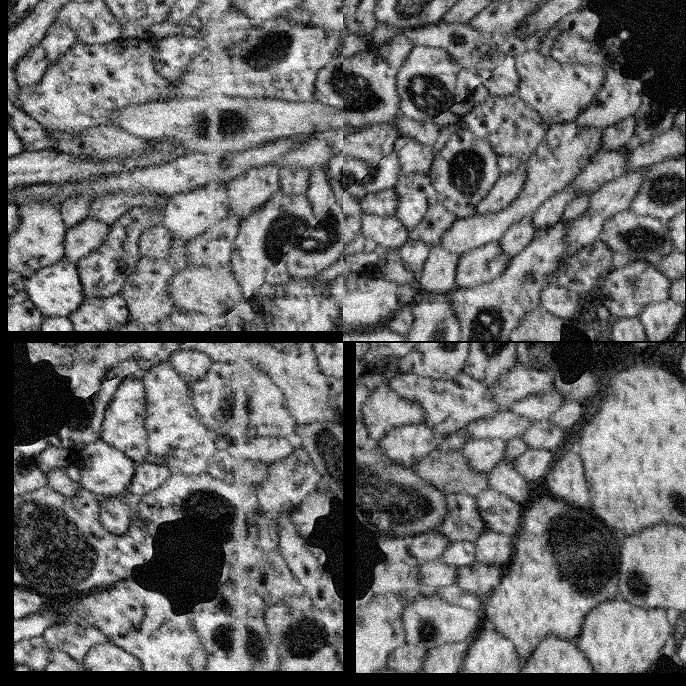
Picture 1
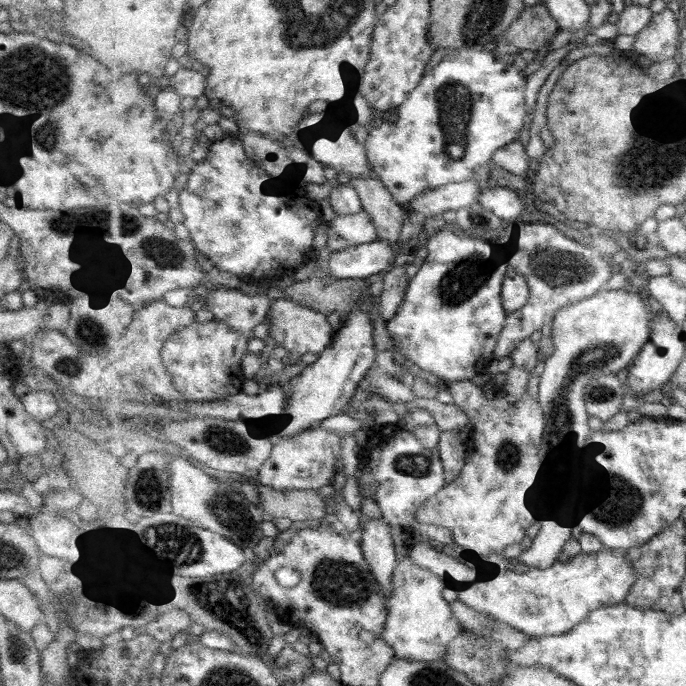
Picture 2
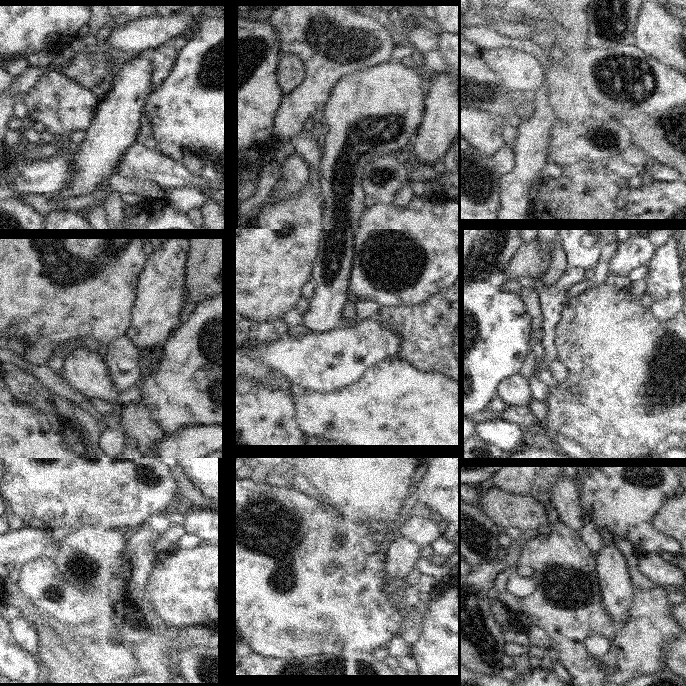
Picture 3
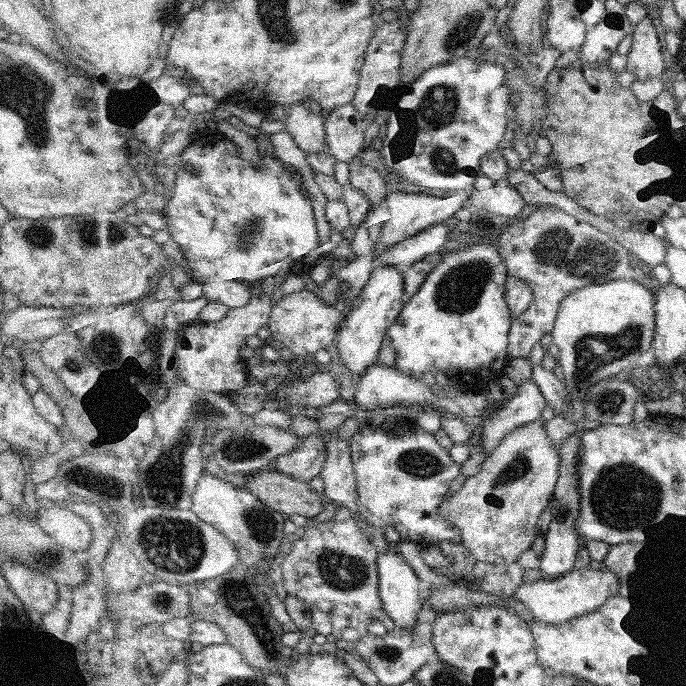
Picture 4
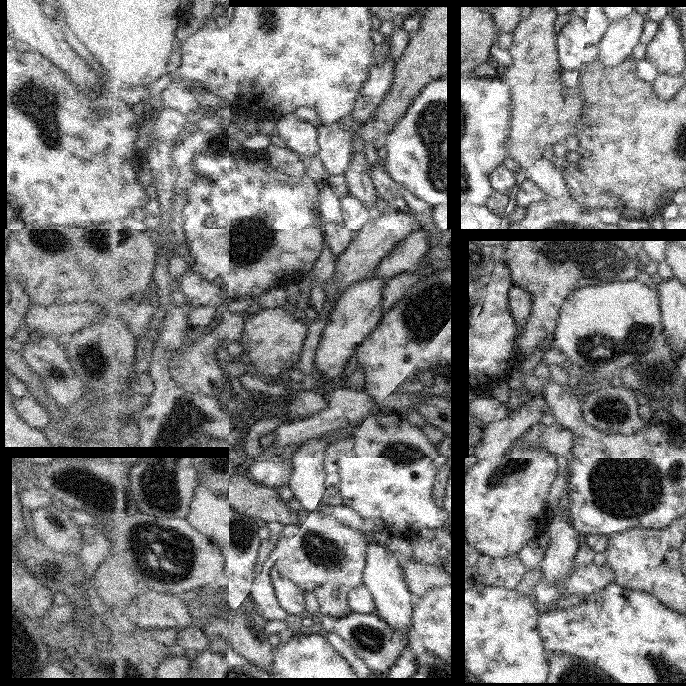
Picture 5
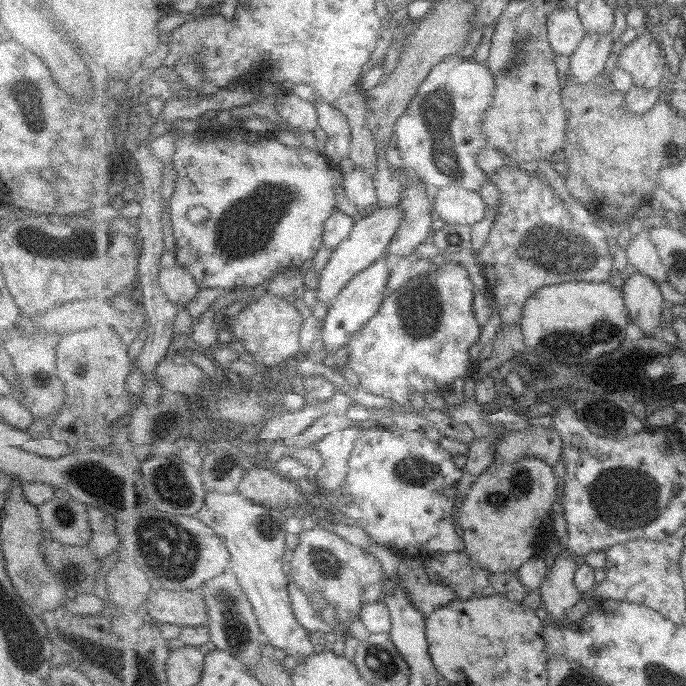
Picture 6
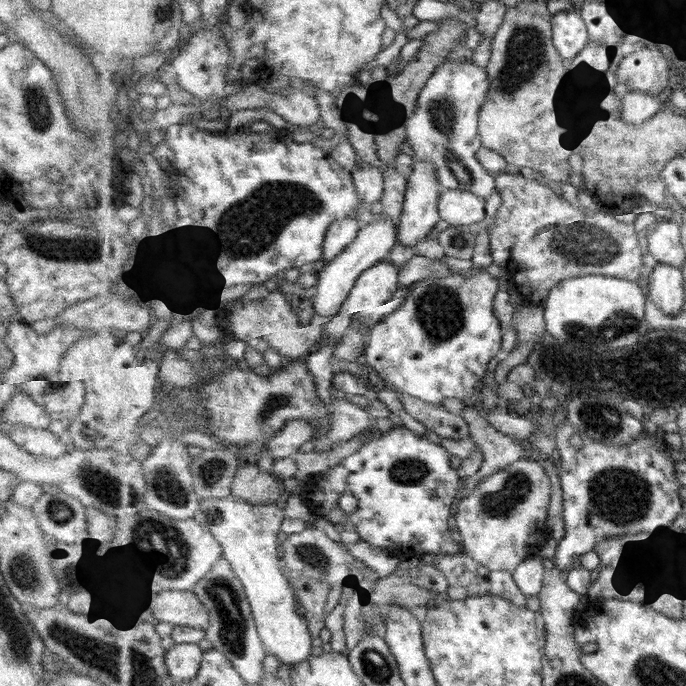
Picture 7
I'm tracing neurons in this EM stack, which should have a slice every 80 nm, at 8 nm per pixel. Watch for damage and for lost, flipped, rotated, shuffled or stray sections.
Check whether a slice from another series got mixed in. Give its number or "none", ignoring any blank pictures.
1

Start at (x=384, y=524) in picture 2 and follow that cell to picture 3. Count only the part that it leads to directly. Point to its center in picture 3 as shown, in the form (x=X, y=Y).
(x=619, y=592)

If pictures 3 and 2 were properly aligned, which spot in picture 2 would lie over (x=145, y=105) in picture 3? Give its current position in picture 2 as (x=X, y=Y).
(x=379, y=328)

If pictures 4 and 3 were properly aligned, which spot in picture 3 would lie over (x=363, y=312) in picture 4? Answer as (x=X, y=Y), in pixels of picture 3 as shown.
(x=116, y=93)

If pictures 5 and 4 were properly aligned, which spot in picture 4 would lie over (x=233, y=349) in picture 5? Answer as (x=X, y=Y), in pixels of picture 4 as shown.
(x=259, y=333)

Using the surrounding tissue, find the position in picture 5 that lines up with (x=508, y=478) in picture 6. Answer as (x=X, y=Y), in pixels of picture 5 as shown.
(x=508, y=463)

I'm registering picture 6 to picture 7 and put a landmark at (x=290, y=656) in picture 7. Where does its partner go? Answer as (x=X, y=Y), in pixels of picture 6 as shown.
(x=294, y=657)

